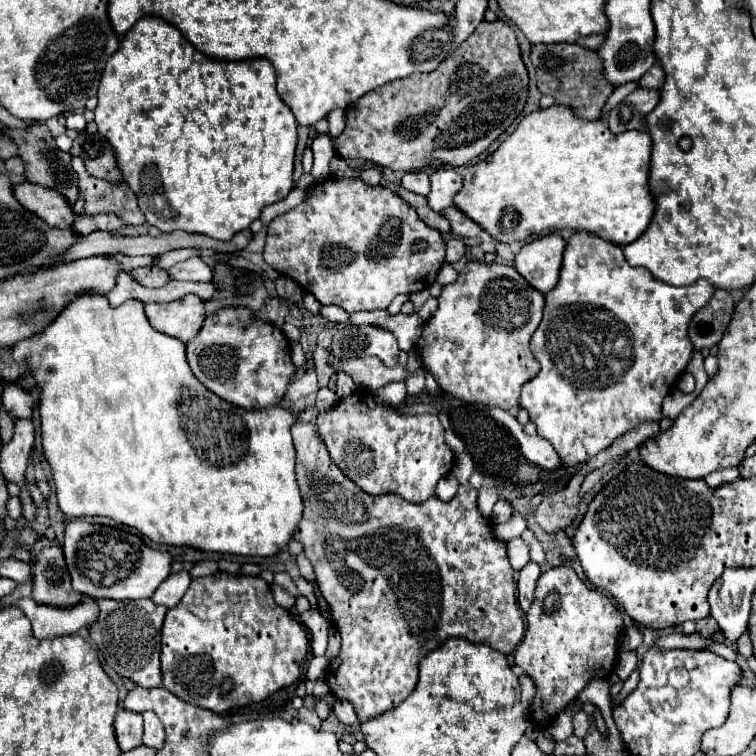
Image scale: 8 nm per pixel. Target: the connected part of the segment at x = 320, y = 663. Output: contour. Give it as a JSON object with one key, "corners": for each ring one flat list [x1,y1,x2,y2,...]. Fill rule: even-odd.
{"corners":[[313,657,308,661,308,669,306,669,306,679,316,681,324,677,328,672,329,661,324,657]]}

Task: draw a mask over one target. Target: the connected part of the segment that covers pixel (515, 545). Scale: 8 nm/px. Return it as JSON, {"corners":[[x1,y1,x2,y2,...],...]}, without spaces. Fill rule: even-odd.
{"corners":[[516,537,506,545,508,545,508,559,514,571,520,571,526,563,530,563,530,547,524,543,522,537]]}

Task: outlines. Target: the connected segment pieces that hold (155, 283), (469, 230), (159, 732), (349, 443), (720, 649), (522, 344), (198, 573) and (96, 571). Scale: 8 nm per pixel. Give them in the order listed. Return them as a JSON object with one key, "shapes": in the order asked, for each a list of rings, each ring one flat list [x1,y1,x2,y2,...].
{"shapes":[[[138,267,132,269,130,275,144,287,164,287,170,281,168,271,160,267]],[[450,207,450,209,444,209,442,211,442,215,450,221,450,231,452,231,452,235,456,235,456,237,478,237,480,233,482,233,482,229,474,223,474,221,470,221,470,219,466,219,464,217,464,213,460,213,456,207]],[[152,711,142,713,142,717,144,717,144,739,142,741,152,749,162,749,166,733,164,733,160,719]],[[358,389,350,397,340,399,330,411,318,415,316,425,324,437,330,457,340,467,340,471,370,495,396,493,402,495,406,501,422,503,434,495,436,483,444,475,448,475,454,465,454,453,446,445,444,429,436,415,428,415,428,413,402,415,394,407,376,403,368,389]],[[714,643,709,648,706,648,706,650,720,655,729,661,736,661,737,659,736,652,726,644]],[[470,261,460,271,458,279,442,289,438,303,440,305,436,313,422,327,418,343,424,369,436,379,444,393,450,393,464,403,480,403,500,409,512,409,514,405,518,405,522,385,536,377,540,371,540,365,532,357,528,341,542,321,544,295,528,285,526,279,522,279,522,275,510,265,486,265]],[[200,561,190,571,190,575,194,579,196,577,204,577,204,575,214,575,214,573,218,573,218,563,214,563,214,561]],[[72,521,64,533,66,567,72,577,72,587,80,595,92,599,142,599,152,597,156,587,170,575,172,557,166,551,150,549,140,537,122,529]]]}

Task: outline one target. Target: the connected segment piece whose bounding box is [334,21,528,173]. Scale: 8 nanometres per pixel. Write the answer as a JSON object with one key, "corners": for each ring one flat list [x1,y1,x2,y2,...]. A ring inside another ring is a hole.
{"corners":[[482,21,476,27,476,31,450,57,446,57,446,61,442,61,442,65,438,65,438,69,434,73,414,73,406,79,392,81,390,85,386,85,382,89,374,89,374,91,366,93,354,105,348,105,348,109,346,109,346,129,334,139,334,143,336,143,338,155,342,159,364,159,364,161,372,161,376,165,382,165,382,167,388,167,388,169,394,169,394,171,404,171,404,173,406,171,418,171,418,169,426,167,432,159,440,159,446,165,460,167,460,165,466,165,466,163,474,161,476,157,480,157,512,125,512,121,522,113,526,97,528,97,528,73,526,73,526,67,522,63,518,41,516,41,516,35,514,35,512,27,504,21,494,21,494,23]]}

